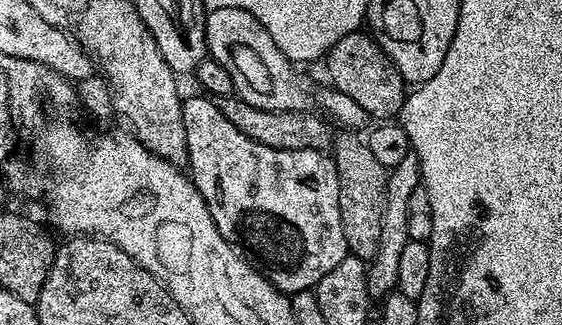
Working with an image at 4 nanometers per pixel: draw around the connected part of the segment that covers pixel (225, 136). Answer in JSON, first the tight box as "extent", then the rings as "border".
{"extent":[183,97,349,296],"border":[[[200,97],[184,99],[183,128],[187,132],[188,169],[211,212],[211,220],[215,220],[215,228],[219,228],[228,242],[251,256],[254,263],[260,264],[269,283],[282,294],[292,296],[313,290],[349,254],[339,212],[341,185],[332,157],[319,150],[280,150],[259,144],[243,136],[223,116],[220,105],[212,97]]]}

